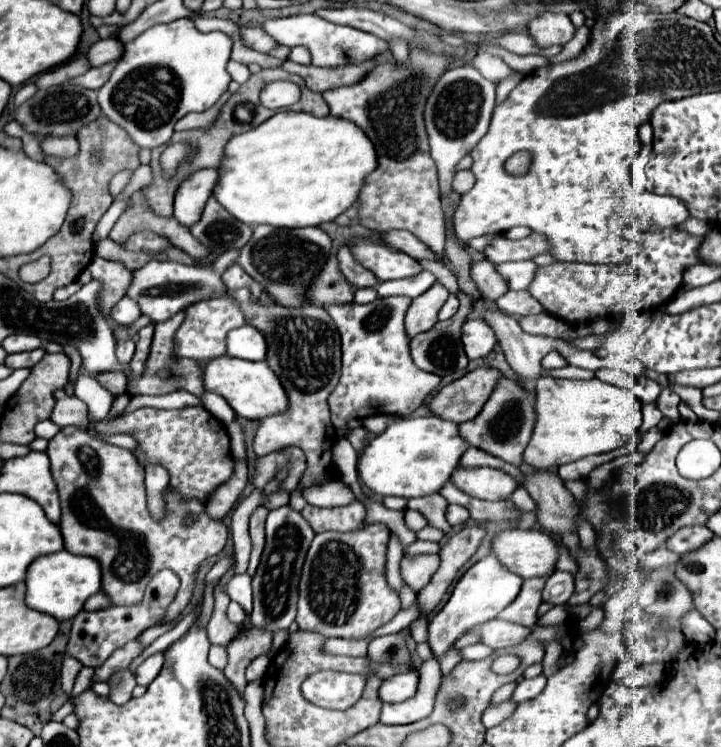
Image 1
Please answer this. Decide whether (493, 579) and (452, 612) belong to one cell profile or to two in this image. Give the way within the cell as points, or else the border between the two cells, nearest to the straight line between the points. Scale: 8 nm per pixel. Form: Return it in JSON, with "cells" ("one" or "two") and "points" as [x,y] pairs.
{"cells":"one","points":[[472,597]]}

